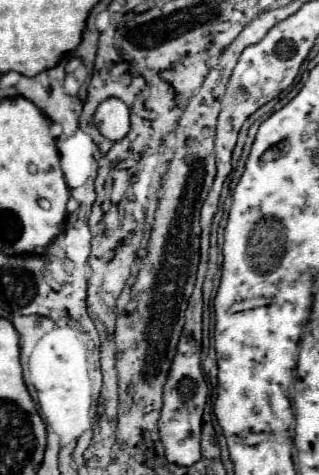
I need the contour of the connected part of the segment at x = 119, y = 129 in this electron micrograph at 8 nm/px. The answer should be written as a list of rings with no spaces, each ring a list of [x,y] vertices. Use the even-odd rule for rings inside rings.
[[[118,98],[104,100],[94,114],[94,122],[104,138],[118,142],[130,132],[130,108]]]

